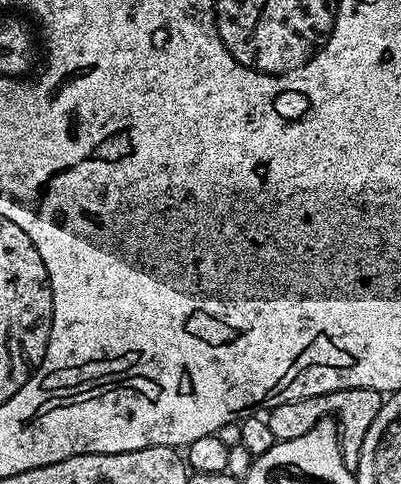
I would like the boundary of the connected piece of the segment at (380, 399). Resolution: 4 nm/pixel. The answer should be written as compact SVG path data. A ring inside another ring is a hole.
M350 388L278 404L267 411L266 417L270 424L270 432L274 432L276 440L285 442L286 440L295 440L296 437L310 432L310 428L314 428L314 424L321 418L331 416L338 427L340 451L344 462L355 468L362 456L362 440L366 440L366 432L370 432L370 424L374 424L374 416L378 416L378 412L384 406L384 400L385 395L381 391L370 388Z

